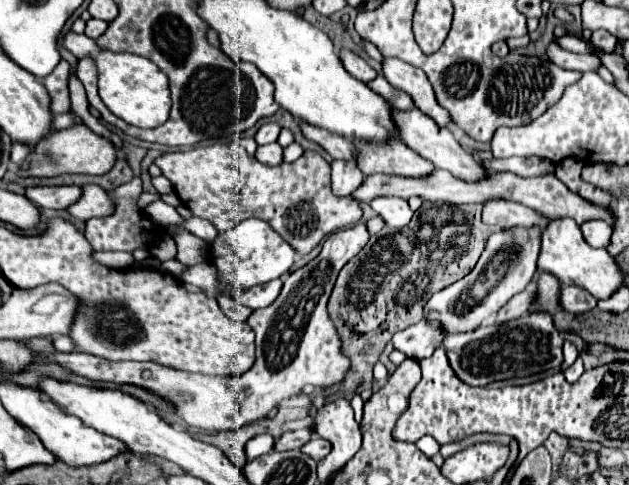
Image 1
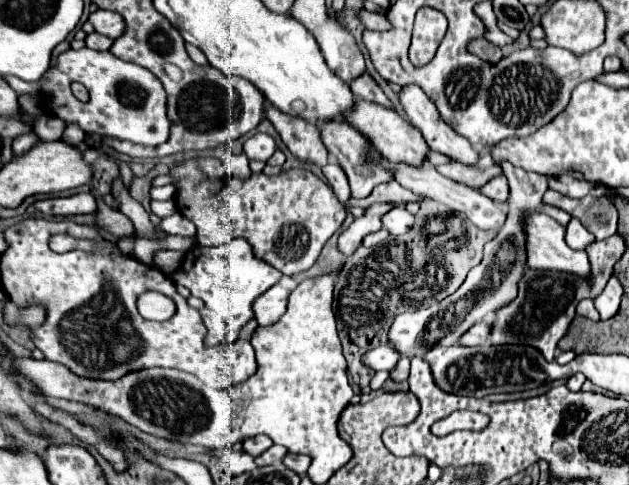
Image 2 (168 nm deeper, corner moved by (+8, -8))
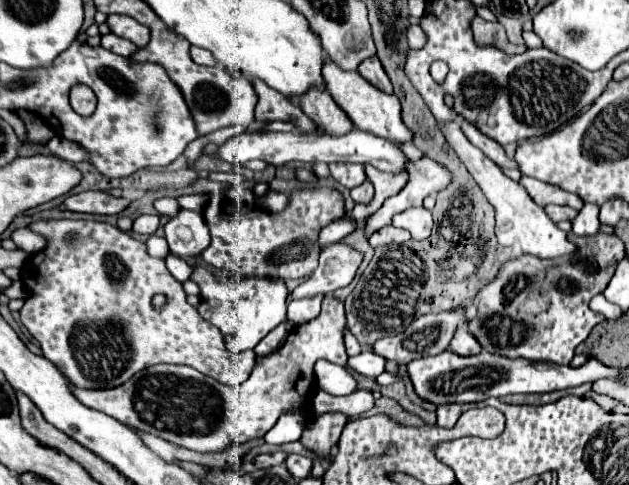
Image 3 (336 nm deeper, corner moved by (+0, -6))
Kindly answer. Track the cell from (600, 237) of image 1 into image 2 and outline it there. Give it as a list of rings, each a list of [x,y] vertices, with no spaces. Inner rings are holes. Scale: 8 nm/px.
[[[572,219],[566,225],[566,243],[572,249],[586,249],[592,241],[594,241],[594,235],[578,219]]]

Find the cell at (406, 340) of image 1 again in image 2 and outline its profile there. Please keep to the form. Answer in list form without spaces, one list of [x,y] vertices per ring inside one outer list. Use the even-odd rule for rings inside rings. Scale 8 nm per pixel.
[[[382,345],[376,349],[370,349],[364,357],[362,363],[374,371],[390,371],[396,367],[400,355],[394,353],[394,349],[390,349],[390,345]]]

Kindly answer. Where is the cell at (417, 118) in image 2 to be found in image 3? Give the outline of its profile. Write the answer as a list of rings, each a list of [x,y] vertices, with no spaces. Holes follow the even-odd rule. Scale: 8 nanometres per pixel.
[[[438,121],[438,127],[440,127],[446,143],[456,151],[458,159],[466,165],[468,173],[480,185],[486,199],[494,205],[494,209],[496,209],[496,237],[502,245],[510,245],[510,247],[516,245],[518,249],[522,249],[522,253],[528,253],[528,255],[534,255],[534,257],[540,257],[540,259],[574,255],[578,251],[578,247],[574,247],[574,243],[568,241],[568,233],[562,231],[546,215],[546,211],[538,203],[534,203],[534,199],[530,199],[528,191],[520,183],[506,177],[504,171],[492,159],[482,155],[482,151],[478,151],[466,139],[466,135],[462,133],[462,129],[456,121]]]

